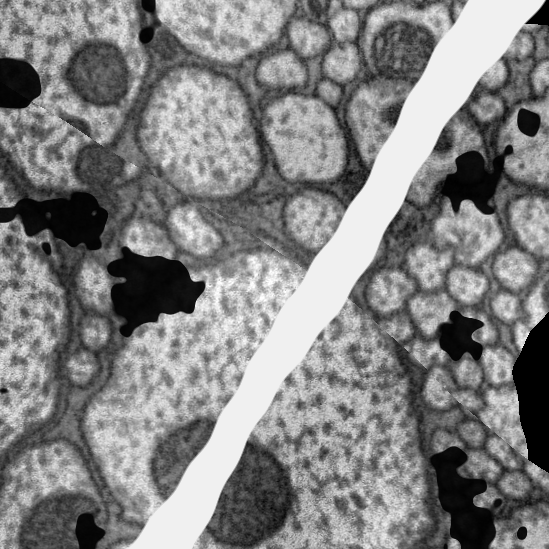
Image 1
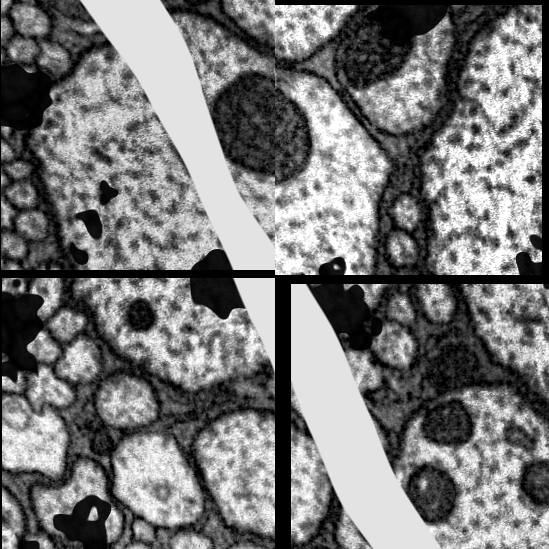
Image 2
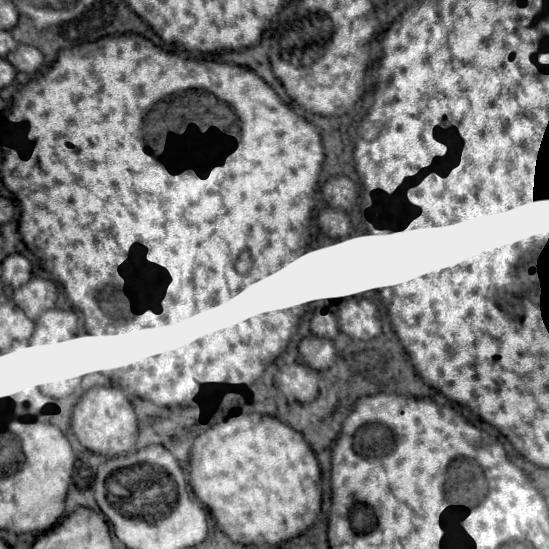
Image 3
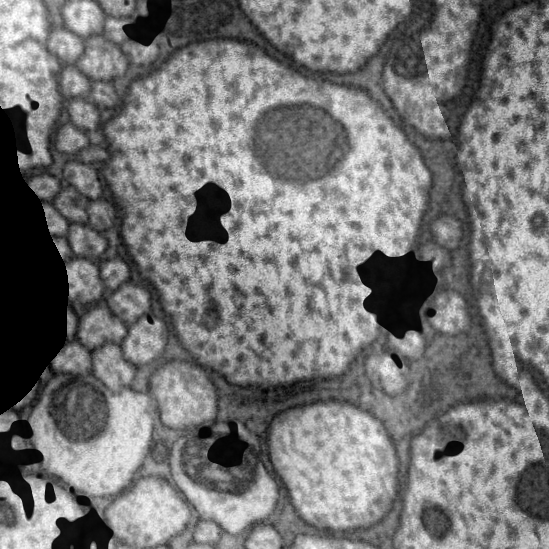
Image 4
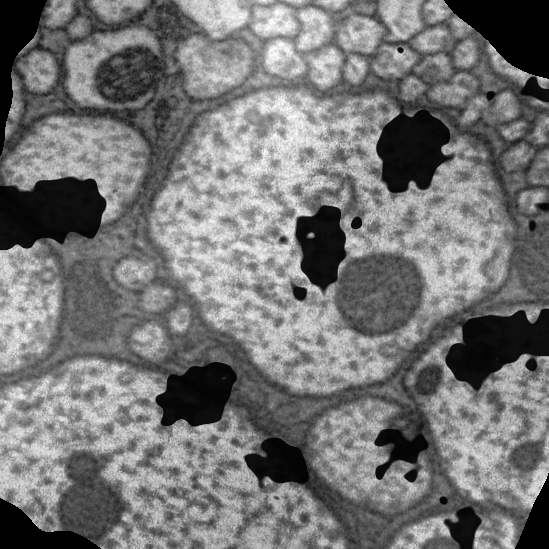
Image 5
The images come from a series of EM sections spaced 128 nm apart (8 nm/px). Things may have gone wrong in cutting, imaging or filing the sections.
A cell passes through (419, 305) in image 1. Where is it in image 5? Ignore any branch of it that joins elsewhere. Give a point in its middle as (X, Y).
(316, 28)

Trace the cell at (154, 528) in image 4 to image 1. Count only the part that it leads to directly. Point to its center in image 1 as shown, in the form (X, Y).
(389, 120)

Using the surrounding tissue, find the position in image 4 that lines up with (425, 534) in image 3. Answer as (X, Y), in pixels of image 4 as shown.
(499, 533)

